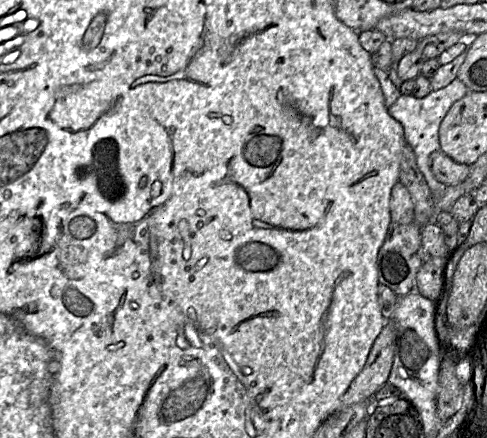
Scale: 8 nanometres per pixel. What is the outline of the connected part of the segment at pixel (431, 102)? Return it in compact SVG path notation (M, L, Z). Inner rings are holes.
M456 78L447 86L430 91L430 93L423 98L416 98L411 94L401 93L395 103L387 108L388 113L403 126L406 143L412 147L418 167L424 175L432 195L435 198L439 197L447 186L434 177L430 168L430 155L435 151L442 150L438 136L439 126L451 106L463 98L469 91L464 83Z

